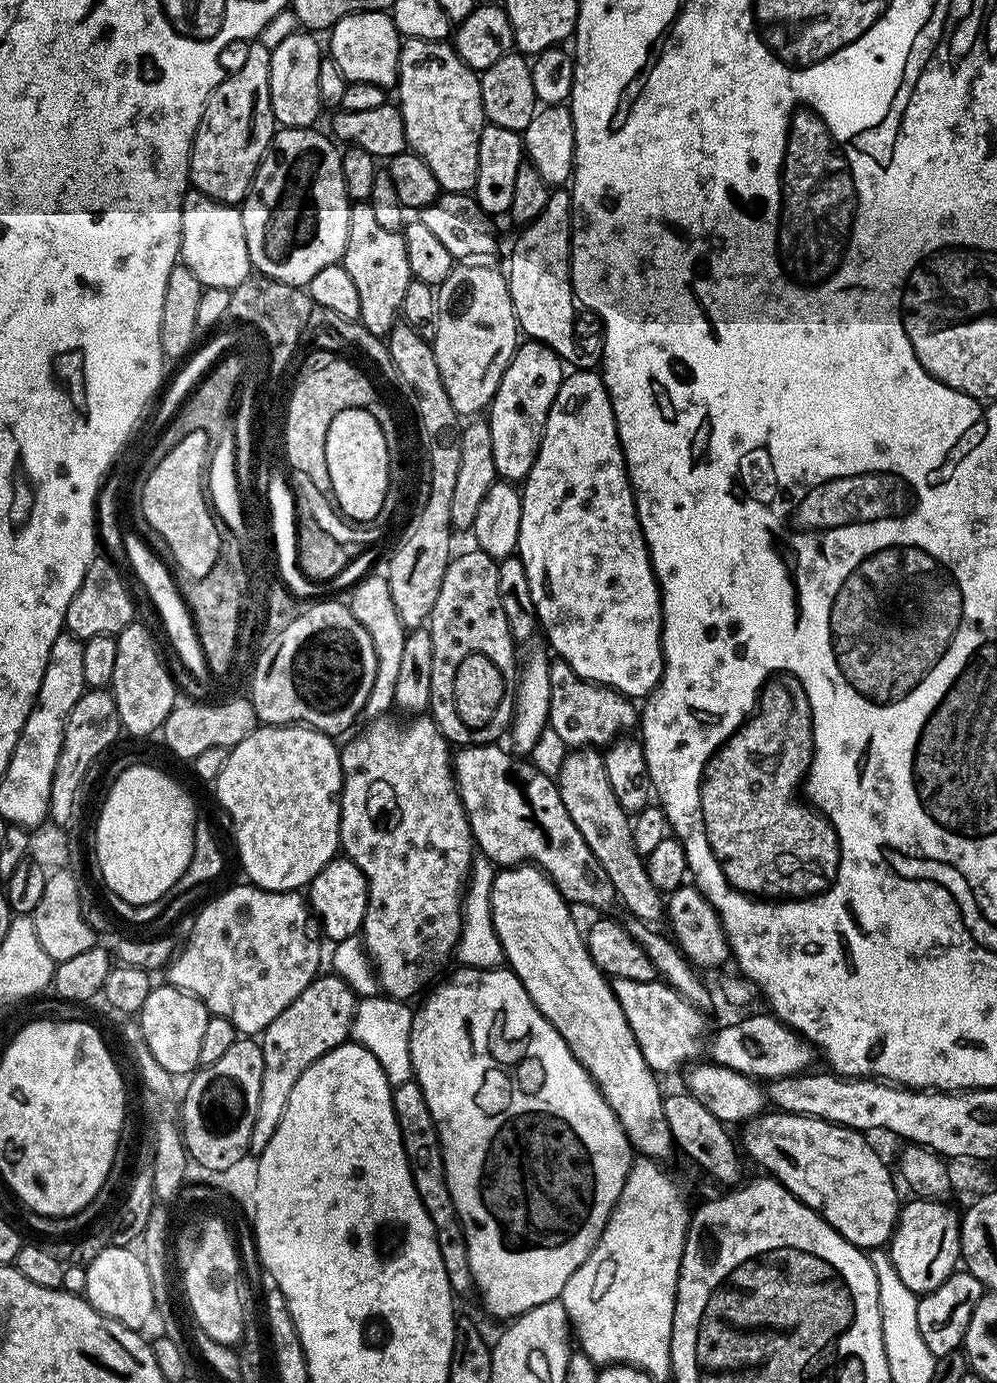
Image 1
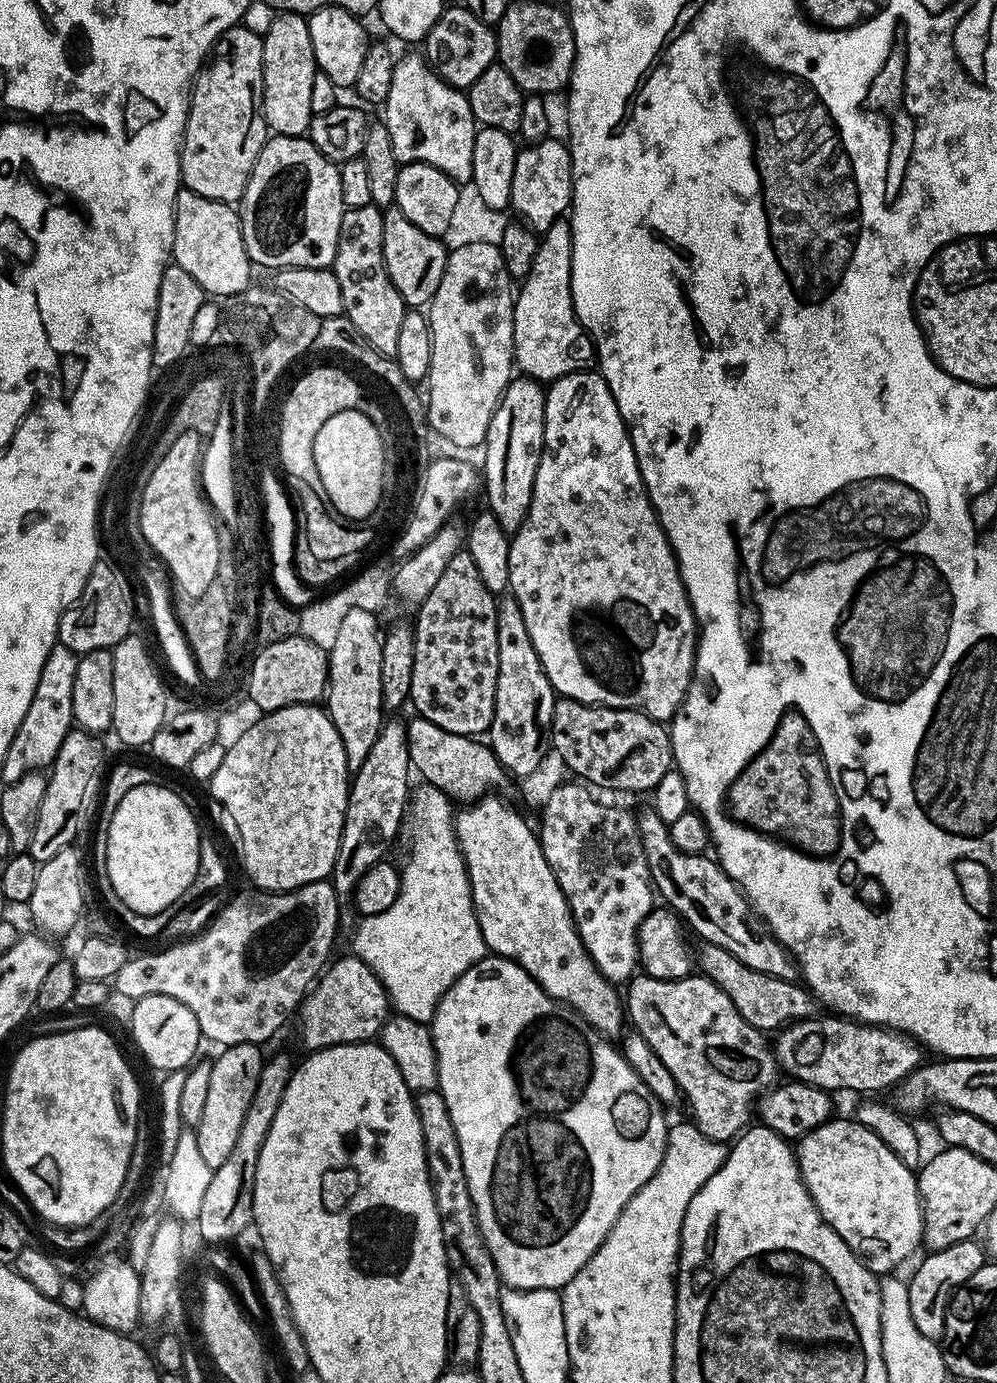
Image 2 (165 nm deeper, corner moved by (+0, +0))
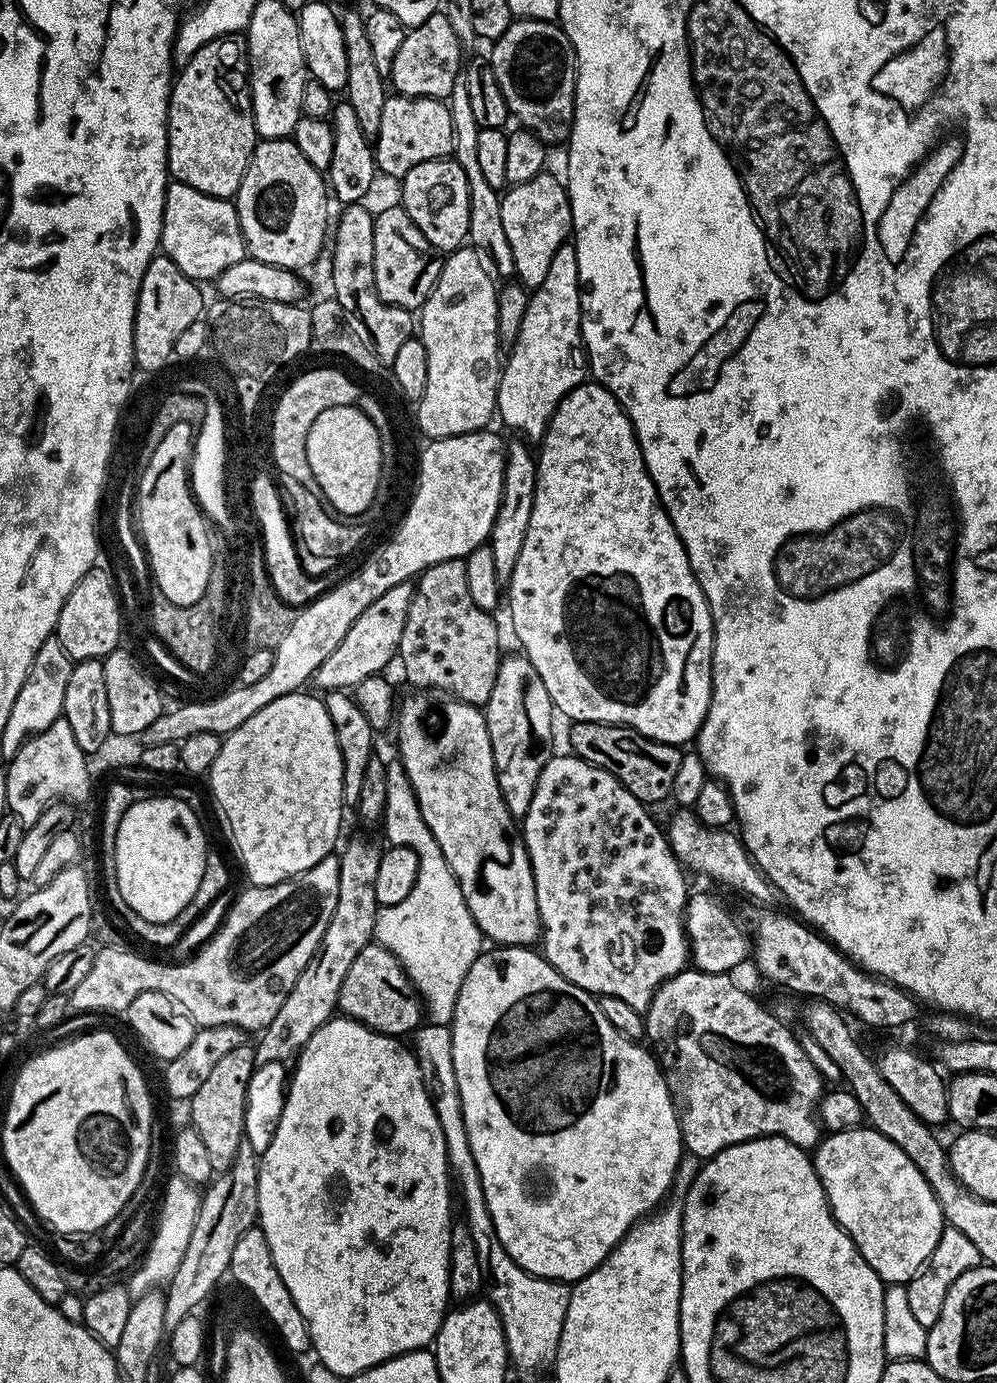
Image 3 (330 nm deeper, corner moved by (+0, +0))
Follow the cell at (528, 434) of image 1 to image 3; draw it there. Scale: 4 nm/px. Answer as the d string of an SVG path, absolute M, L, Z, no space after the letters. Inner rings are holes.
M509 443L506 448L504 462L504 481L500 495L500 508L492 523L492 535L488 540L488 547L494 554L495 576L502 584L506 584L513 574L517 564L517 556L521 553L522 542L526 538L526 530L530 526L530 514L536 497L536 469L537 461L528 453L529 445Z

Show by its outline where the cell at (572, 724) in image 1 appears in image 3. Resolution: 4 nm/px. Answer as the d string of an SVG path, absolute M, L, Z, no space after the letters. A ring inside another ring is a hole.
M582 724L571 725L572 733L568 740L572 743L571 751L588 764L606 770L611 776L626 786L634 798L653 806L659 800L668 800L672 794L674 777L678 774L678 762L681 749L675 744L660 744L657 740L646 738L633 728L618 724Z

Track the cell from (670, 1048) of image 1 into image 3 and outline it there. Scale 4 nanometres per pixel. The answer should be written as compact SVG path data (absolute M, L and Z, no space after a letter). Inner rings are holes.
M699 970L679 972L677 976L667 980L657 990L644 1016L646 1040L654 1049L654 1055L664 1073L664 1080L668 1083L668 1092L672 1096L672 1105L676 1108L676 1117L680 1123L680 1139L683 1147L697 1158L711 1158L722 1150L747 1140L756 1140L760 1136L780 1136L783 1140L789 1140L791 1144L797 1144L799 1148L815 1149L822 1139L822 1125L818 1119L818 1109L821 1095L826 1088L825 1081L813 1062L810 1062L799 1039L794 1034L792 1037L791 1030L774 1013L767 1012L750 993L743 992L732 979L733 977L728 974L710 974Z

